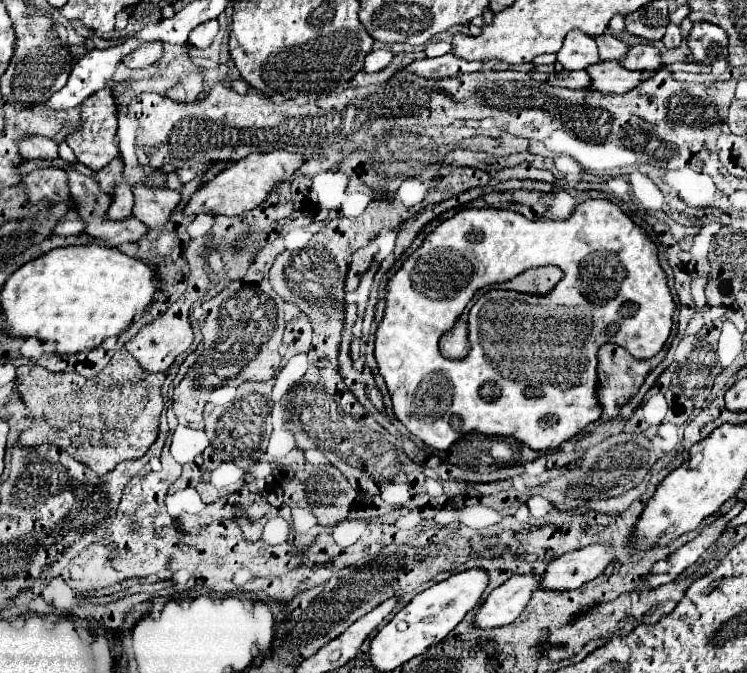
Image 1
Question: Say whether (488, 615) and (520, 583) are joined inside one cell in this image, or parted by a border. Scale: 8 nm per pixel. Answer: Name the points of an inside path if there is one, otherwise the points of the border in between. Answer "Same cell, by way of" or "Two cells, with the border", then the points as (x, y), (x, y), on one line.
Same cell, by way of (503, 600)

